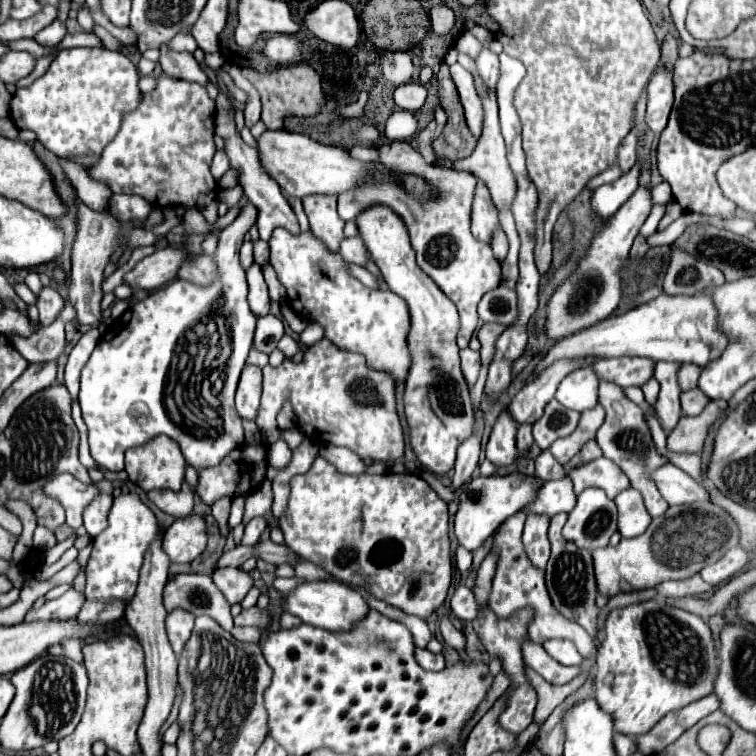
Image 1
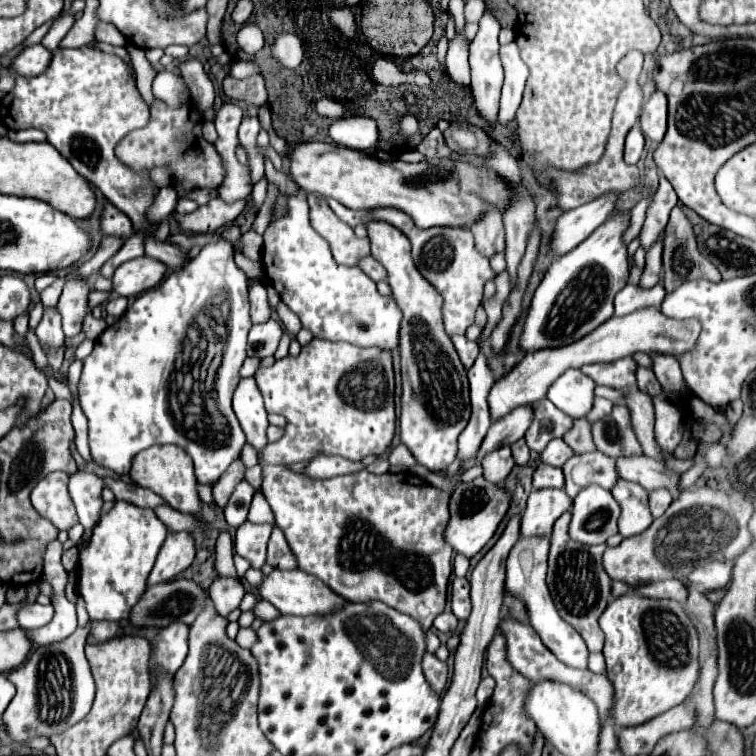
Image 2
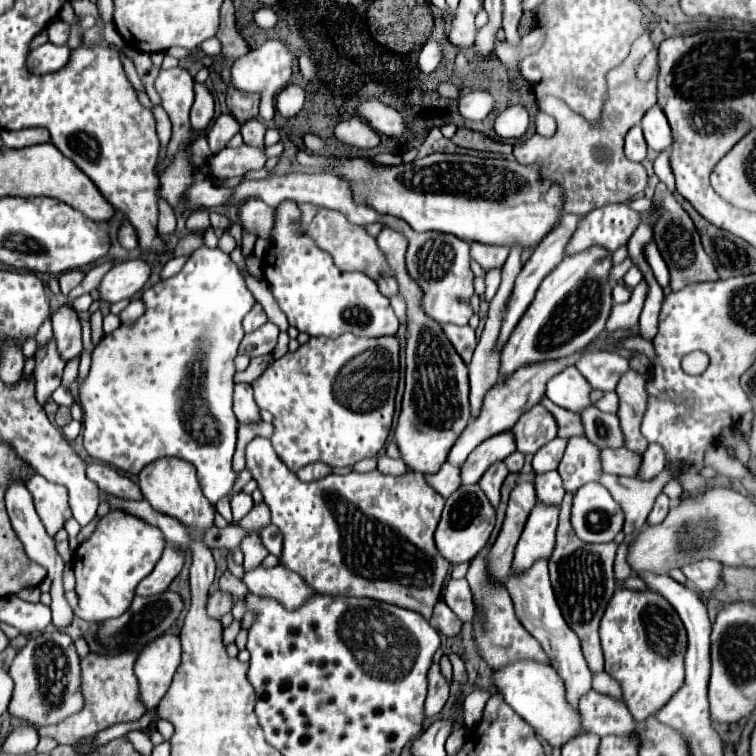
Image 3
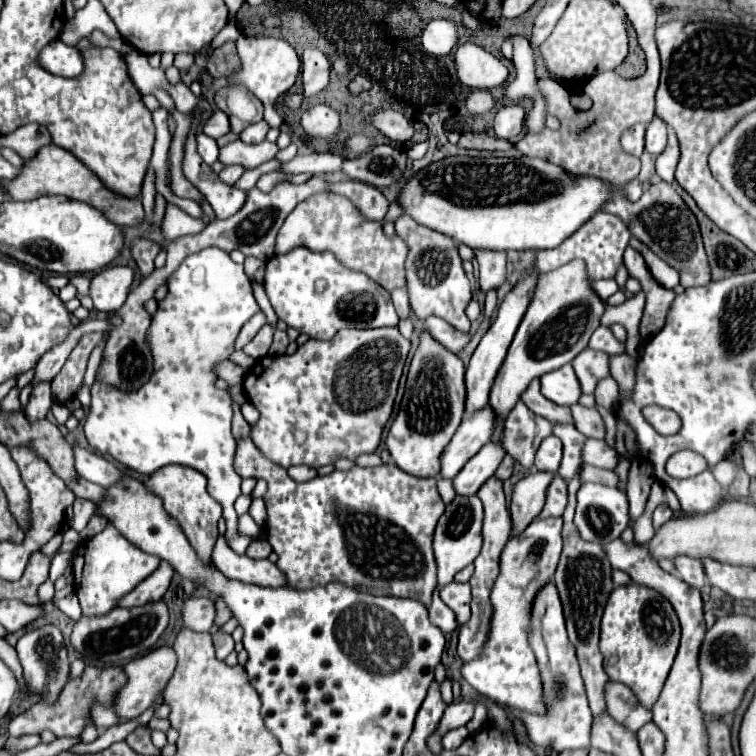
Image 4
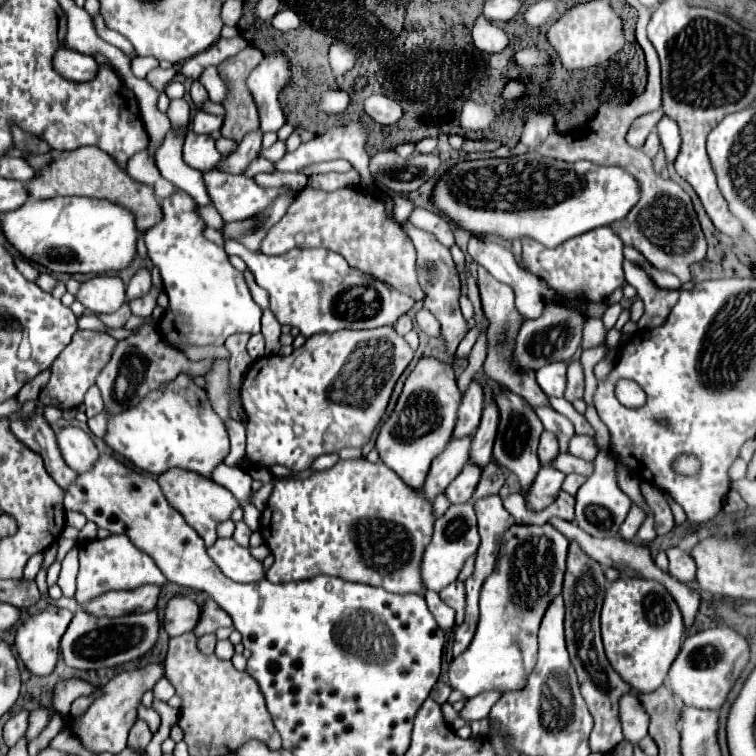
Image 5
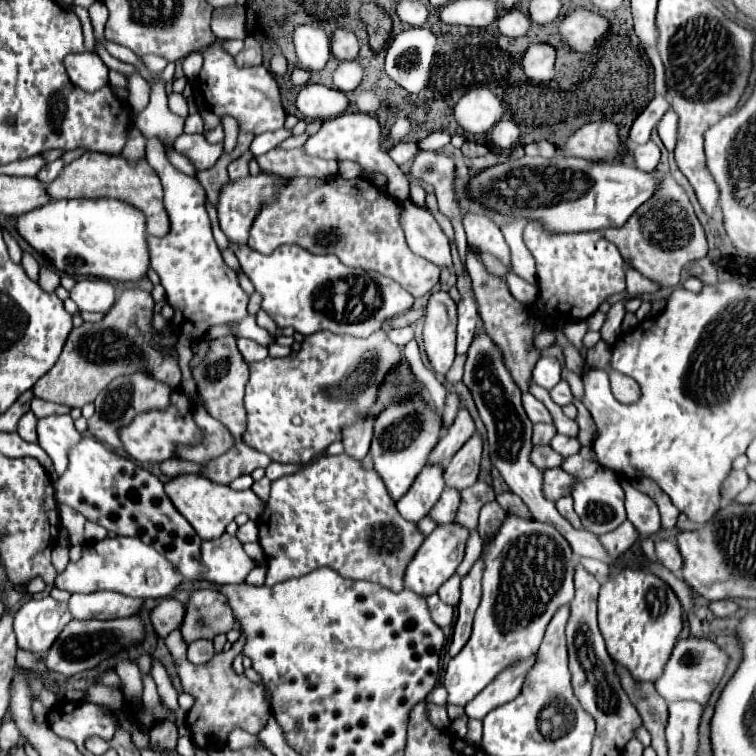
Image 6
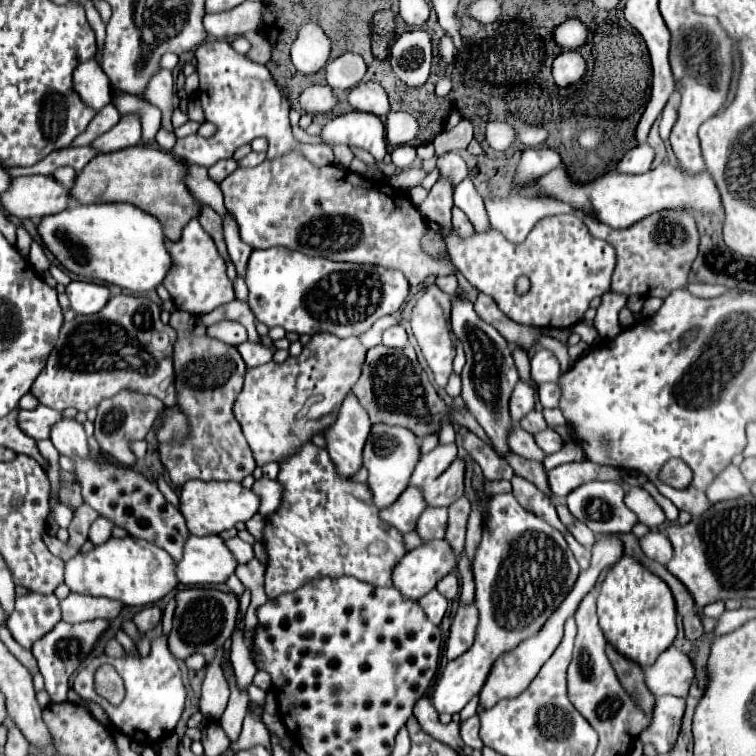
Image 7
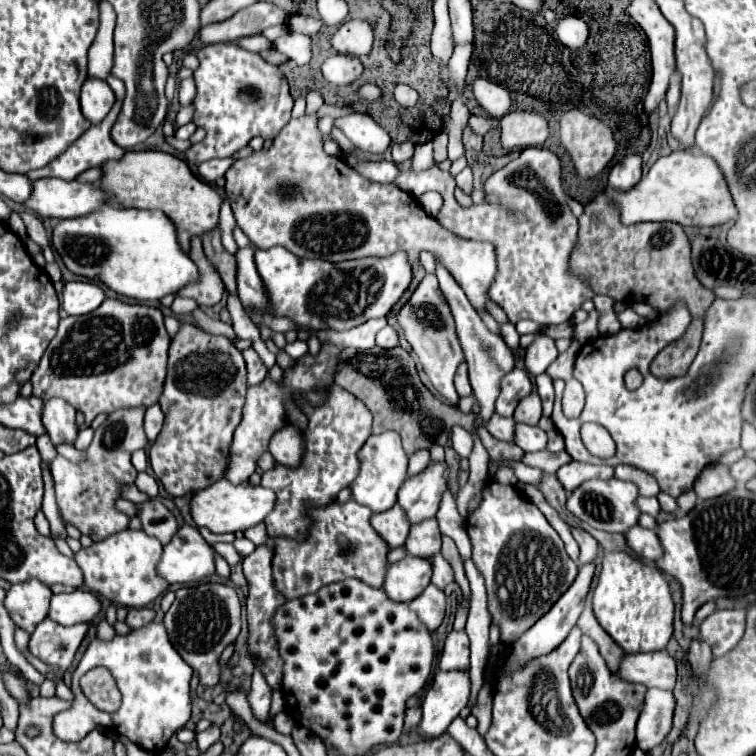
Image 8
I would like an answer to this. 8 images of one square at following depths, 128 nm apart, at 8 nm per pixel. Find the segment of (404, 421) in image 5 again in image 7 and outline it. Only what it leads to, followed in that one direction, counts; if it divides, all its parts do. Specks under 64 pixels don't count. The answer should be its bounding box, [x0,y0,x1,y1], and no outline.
[364,424,420,508]

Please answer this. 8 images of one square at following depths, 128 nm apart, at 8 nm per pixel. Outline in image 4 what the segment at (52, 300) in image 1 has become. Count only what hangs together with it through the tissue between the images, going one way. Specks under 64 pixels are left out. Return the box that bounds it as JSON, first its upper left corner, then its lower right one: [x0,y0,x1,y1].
[26,382,54,420]

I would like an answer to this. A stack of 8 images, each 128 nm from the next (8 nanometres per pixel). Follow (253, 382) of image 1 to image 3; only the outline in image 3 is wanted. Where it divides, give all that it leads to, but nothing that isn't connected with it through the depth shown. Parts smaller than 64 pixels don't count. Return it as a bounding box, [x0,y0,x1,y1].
[234,384,451,620]

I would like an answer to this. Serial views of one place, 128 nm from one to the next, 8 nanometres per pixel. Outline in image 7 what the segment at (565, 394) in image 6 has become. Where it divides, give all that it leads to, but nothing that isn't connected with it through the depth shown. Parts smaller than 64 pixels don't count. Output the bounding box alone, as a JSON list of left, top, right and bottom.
[538,384,560,408]

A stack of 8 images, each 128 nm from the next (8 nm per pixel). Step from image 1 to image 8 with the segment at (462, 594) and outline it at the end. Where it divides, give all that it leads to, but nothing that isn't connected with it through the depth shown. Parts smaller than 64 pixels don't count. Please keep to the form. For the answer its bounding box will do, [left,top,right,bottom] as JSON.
[432,554,454,590]

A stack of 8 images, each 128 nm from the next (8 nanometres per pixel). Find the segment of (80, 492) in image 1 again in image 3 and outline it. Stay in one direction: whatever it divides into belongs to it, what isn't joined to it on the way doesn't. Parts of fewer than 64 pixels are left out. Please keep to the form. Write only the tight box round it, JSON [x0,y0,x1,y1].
[26,474,72,536]

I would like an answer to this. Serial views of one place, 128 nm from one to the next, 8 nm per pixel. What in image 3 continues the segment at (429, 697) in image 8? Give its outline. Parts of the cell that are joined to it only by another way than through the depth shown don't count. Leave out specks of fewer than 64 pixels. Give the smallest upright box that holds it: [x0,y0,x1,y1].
[492,502,582,748]

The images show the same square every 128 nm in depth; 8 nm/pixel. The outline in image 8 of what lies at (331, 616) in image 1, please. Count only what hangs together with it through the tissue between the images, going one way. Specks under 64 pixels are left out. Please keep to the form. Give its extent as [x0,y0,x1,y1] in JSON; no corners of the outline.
[158,522,216,584]

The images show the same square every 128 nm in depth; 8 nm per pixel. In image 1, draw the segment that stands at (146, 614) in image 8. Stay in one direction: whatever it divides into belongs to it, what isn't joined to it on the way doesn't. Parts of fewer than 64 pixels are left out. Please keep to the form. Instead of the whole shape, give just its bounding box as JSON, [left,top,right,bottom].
[212,568,254,604]

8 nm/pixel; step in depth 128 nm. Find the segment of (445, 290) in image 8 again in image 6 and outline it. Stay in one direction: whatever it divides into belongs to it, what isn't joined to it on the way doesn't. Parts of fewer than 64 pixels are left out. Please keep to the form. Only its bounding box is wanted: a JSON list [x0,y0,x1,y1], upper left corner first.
[464,332,616,566]

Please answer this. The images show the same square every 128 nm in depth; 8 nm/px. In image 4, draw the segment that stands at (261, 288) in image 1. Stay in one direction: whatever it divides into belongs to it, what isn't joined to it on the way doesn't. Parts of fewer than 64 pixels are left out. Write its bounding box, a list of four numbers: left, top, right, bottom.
[236,312,266,350]

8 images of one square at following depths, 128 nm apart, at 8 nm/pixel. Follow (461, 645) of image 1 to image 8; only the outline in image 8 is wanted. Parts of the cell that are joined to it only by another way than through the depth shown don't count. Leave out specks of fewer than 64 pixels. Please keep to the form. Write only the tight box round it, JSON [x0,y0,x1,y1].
[410,584,446,632]

